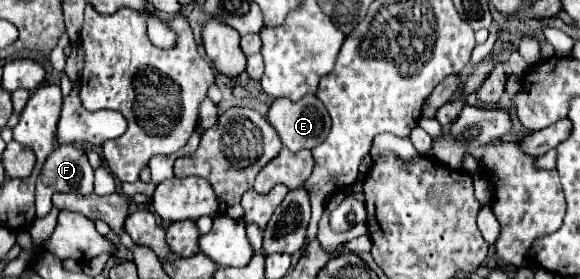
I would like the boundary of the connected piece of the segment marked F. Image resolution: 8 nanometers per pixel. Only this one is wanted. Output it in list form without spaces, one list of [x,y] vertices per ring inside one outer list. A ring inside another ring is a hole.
[[[57,146],[45,160],[35,194],[39,218],[51,210],[51,196],[55,192],[93,192],[93,168],[85,150],[75,146]]]

